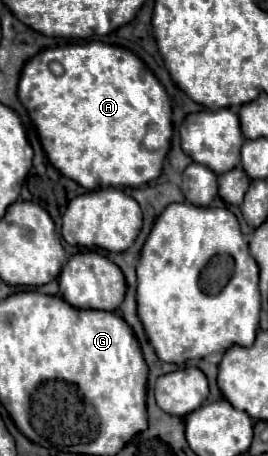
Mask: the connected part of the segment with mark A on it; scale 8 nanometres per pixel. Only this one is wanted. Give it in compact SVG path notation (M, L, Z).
M101 41L43 49L23 67L19 99L33 119L49 161L81 187L89 191L103 187L137 187L159 177L171 141L171 101L151 69L129 49Z

